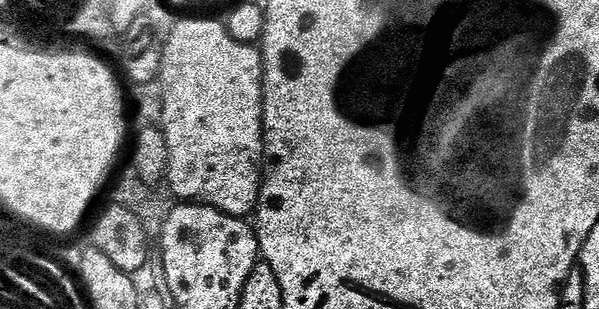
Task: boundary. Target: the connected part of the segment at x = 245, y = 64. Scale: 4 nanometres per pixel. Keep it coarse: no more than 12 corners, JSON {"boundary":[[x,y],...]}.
{"boundary":[[180,18],[158,81],[166,184],[248,218],[264,58]]}

